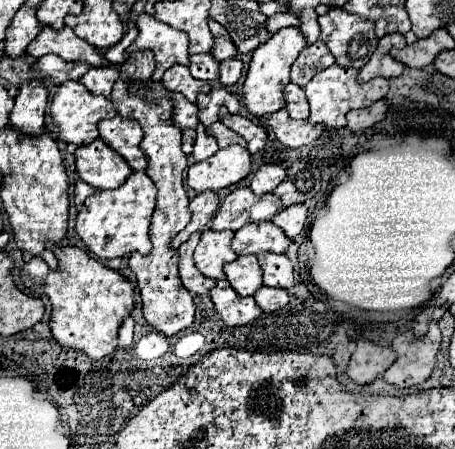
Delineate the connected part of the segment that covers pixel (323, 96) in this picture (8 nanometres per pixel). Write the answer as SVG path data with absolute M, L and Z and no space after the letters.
M337 64L325 68L323 72L319 72L307 86L305 86L305 94L311 106L311 114L309 114L309 122L311 124L323 124L323 126L331 126L331 128L341 128L347 124L345 114L349 110L355 108L367 108L371 104L375 104L377 100L381 100L389 90L389 80L385 78L375 78L371 82L359 84L357 82L357 70L353 68L339 68Z

